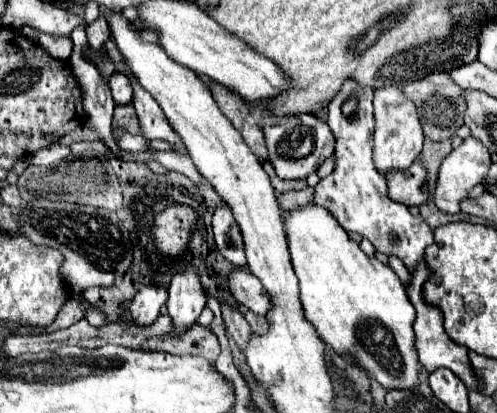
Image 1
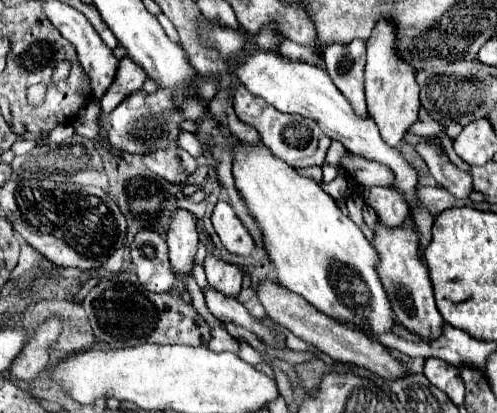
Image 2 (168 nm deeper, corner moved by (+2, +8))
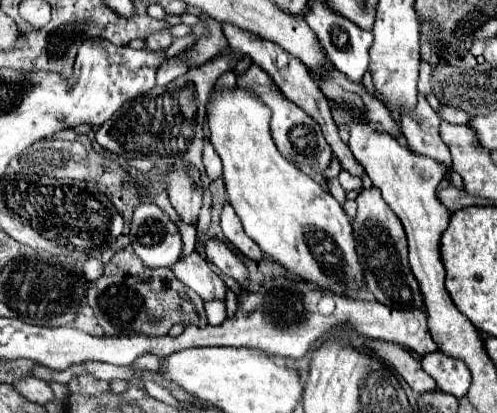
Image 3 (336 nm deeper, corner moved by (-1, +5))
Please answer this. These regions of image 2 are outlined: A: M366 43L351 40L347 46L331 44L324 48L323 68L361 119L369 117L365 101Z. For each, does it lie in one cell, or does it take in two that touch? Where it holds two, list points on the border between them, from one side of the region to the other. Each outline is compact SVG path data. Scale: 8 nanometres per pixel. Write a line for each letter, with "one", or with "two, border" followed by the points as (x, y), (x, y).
A: one

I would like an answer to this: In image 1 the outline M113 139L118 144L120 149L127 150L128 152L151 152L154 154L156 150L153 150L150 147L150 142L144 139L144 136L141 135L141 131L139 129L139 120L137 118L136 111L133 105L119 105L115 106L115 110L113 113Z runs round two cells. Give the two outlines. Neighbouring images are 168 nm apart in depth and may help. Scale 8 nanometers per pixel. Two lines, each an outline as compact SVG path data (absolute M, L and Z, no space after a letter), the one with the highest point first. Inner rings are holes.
M133 105L115 106L112 119L113 127L132 135L141 135L139 120Z
M113 127L113 139L118 144L120 149L128 152L151 152L154 154L156 150L150 147L150 142L144 139L142 135L132 135L129 132L124 132Z

